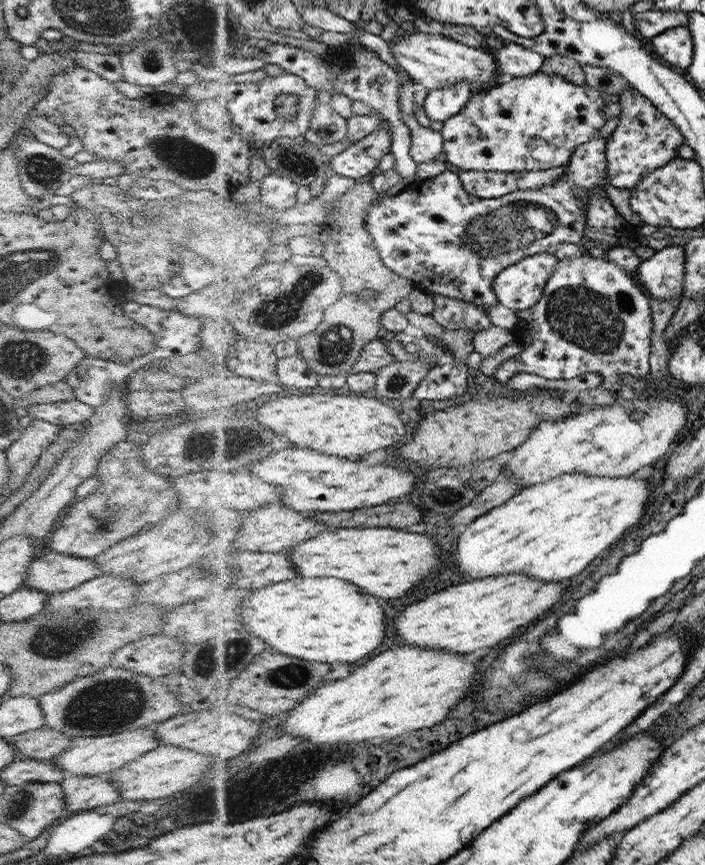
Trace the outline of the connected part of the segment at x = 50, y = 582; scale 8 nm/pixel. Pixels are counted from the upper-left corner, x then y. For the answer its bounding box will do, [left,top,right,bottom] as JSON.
[23,550,100,596]

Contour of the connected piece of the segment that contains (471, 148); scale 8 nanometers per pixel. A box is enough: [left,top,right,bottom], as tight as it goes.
[442,72,608,173]

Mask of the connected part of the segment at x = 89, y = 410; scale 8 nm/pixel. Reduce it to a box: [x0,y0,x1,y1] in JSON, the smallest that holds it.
[28,400,95,427]

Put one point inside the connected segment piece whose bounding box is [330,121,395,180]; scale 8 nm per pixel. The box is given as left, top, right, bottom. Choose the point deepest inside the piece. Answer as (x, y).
(360, 161)

